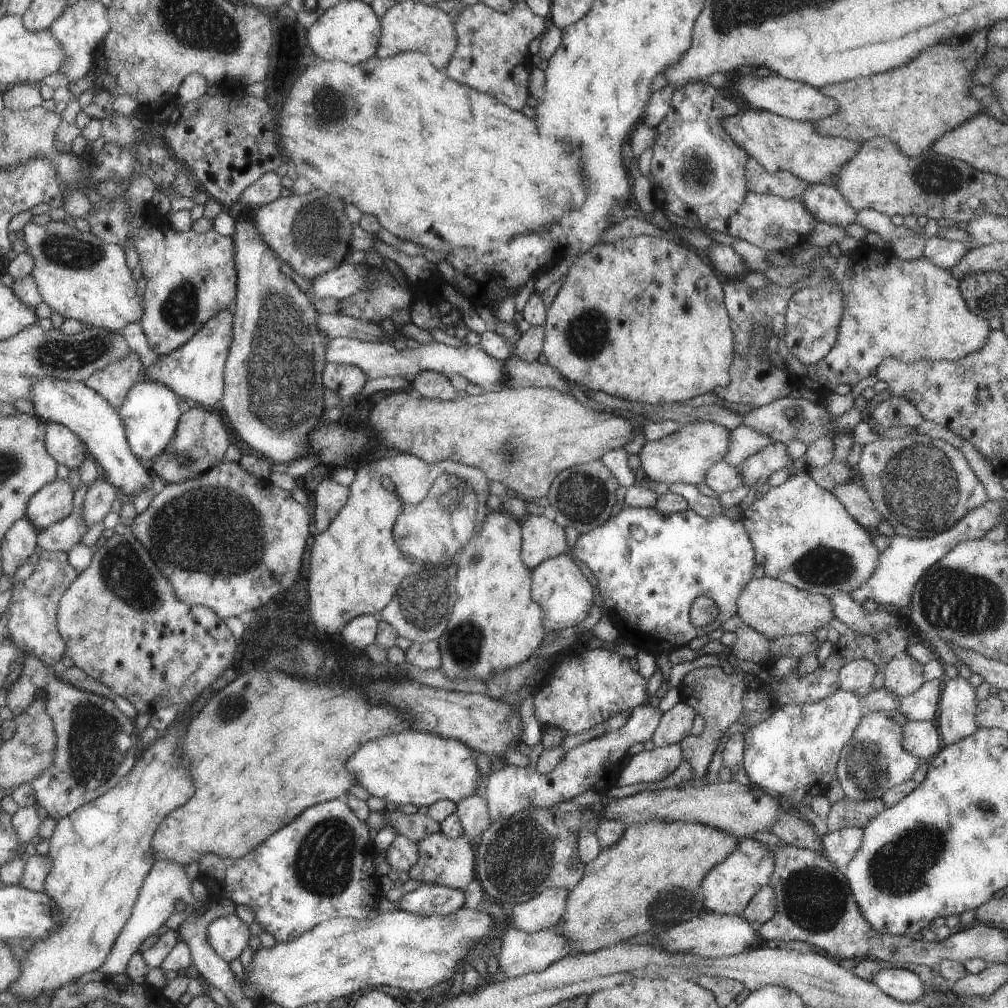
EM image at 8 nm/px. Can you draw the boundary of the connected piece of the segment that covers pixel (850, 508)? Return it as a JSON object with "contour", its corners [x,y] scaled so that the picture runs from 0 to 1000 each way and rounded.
{"contour":[[[840,477],[836,478],[836,480],[830,480],[824,486],[824,490],[834,498],[834,502],[838,502],[838,506],[852,522],[858,522],[859,526],[866,524],[866,526],[870,527],[868,522],[876,514],[872,512],[872,508],[868,506],[856,484],[852,484],[852,482]]]}

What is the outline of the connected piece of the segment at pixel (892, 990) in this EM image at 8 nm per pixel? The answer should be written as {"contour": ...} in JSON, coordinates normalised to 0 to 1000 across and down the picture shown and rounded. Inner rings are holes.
{"contour":[[[892,959],[874,960],[866,966],[864,974],[872,979],[874,984],[893,994],[908,994],[916,988],[916,982],[919,981],[910,966]]]}

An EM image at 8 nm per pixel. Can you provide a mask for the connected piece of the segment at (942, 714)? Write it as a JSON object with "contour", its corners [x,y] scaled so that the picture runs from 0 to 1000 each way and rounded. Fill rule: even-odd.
{"contour":[[[948,671],[935,673],[931,705],[927,717],[935,739],[945,738],[969,724],[967,683]]]}

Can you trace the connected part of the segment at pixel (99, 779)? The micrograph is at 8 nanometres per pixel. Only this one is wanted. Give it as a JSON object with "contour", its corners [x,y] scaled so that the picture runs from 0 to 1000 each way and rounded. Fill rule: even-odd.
{"contour":[[[27,648],[24,651],[23,655],[23,663],[19,673],[15,676],[15,681],[11,683],[11,687],[9,687],[9,703],[11,703],[14,707],[20,707],[25,705],[25,703],[31,699],[31,696],[35,694],[35,687],[41,687],[43,692],[45,693],[46,702],[48,703],[48,708],[53,712],[54,720],[56,721],[57,732],[59,732],[59,738],[57,738],[57,750],[53,752],[53,760],[49,760],[39,772],[35,772],[31,779],[33,784],[35,785],[36,795],[37,797],[45,802],[48,806],[48,809],[51,810],[55,814],[62,813],[80,802],[80,800],[84,800],[84,798],[88,798],[88,796],[92,796],[92,794],[98,793],[100,790],[108,787],[114,780],[117,780],[122,772],[126,770],[126,768],[130,767],[132,764],[132,760],[134,759],[134,752],[136,752],[136,736],[138,736],[138,732],[136,732],[136,726],[134,726],[134,720],[132,720],[133,713],[127,712],[122,706],[116,701],[115,696],[108,692],[103,692],[102,690],[79,685],[68,677],[63,677],[61,673],[57,673],[55,671],[55,662],[45,660],[35,649]]]}

